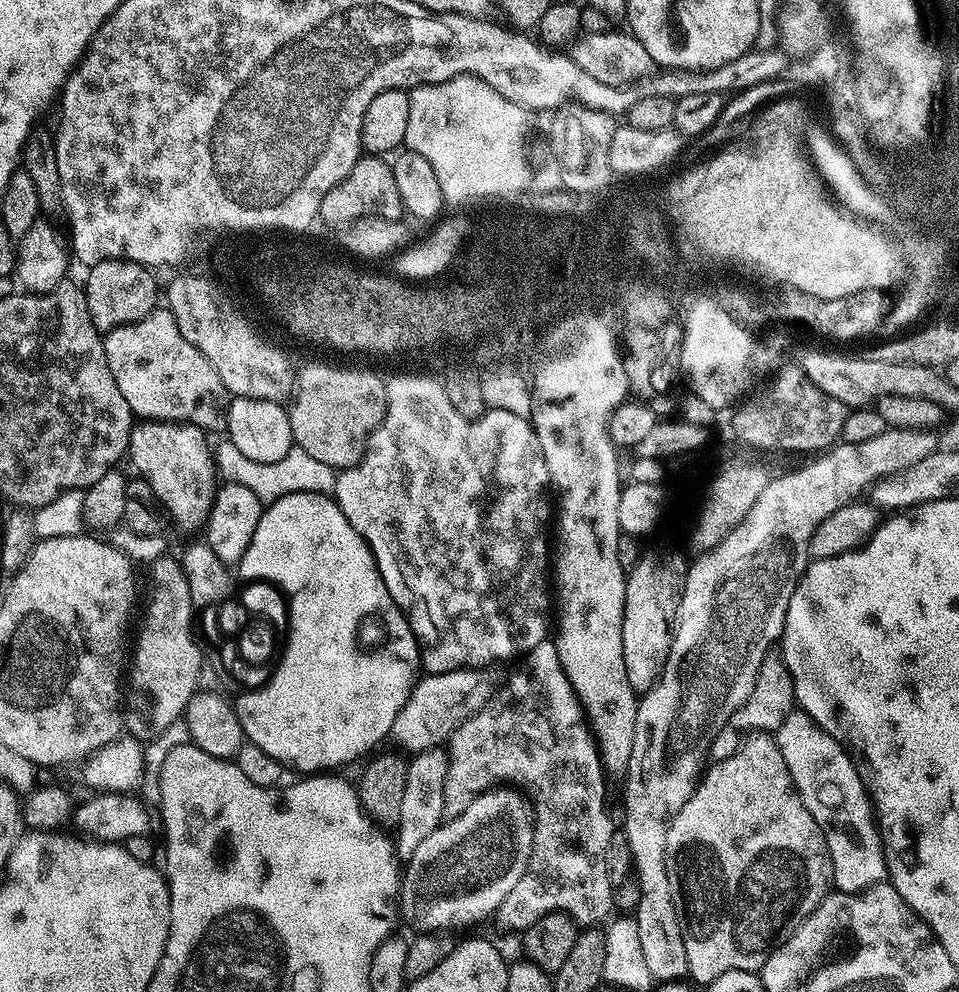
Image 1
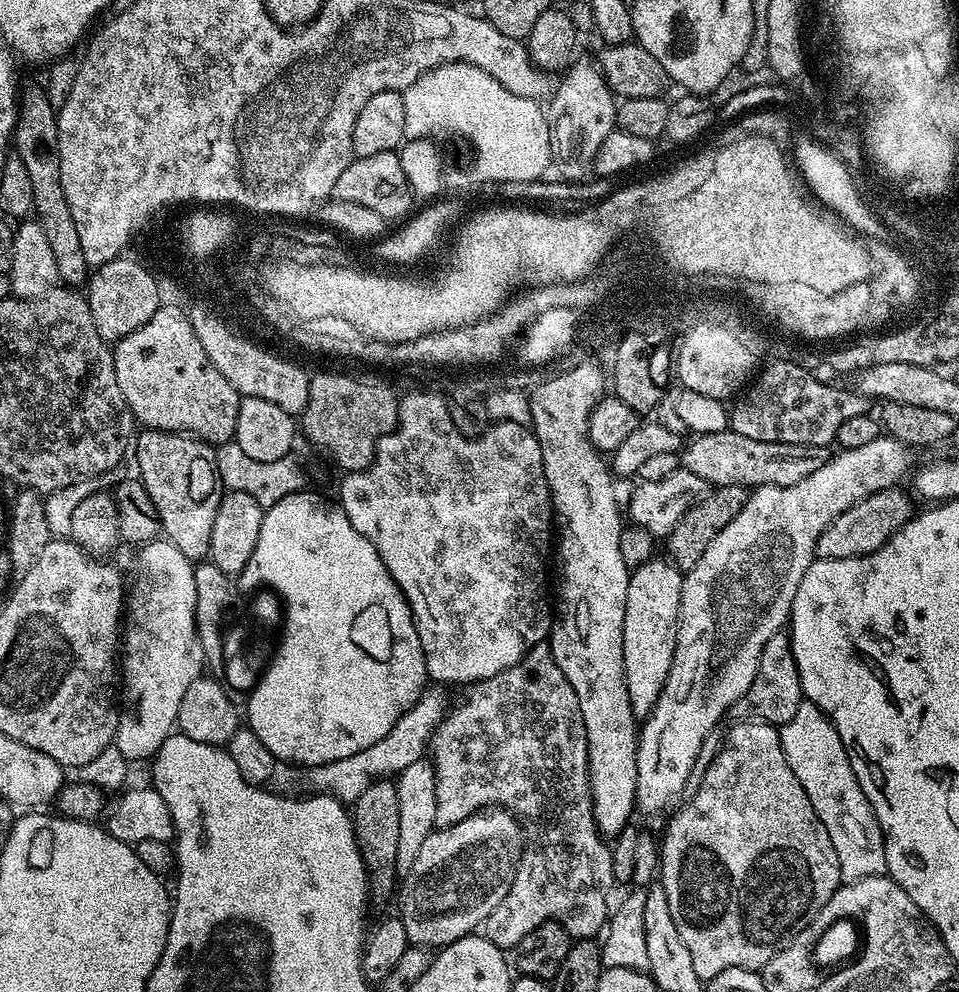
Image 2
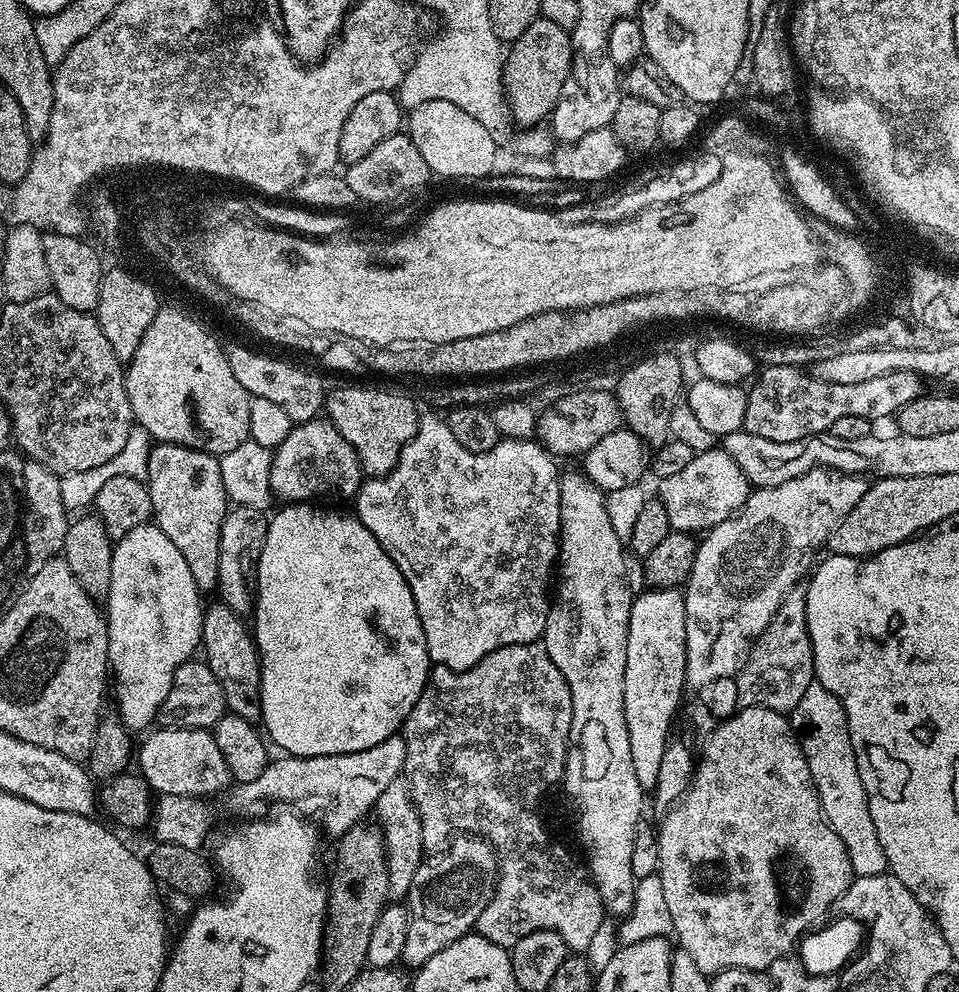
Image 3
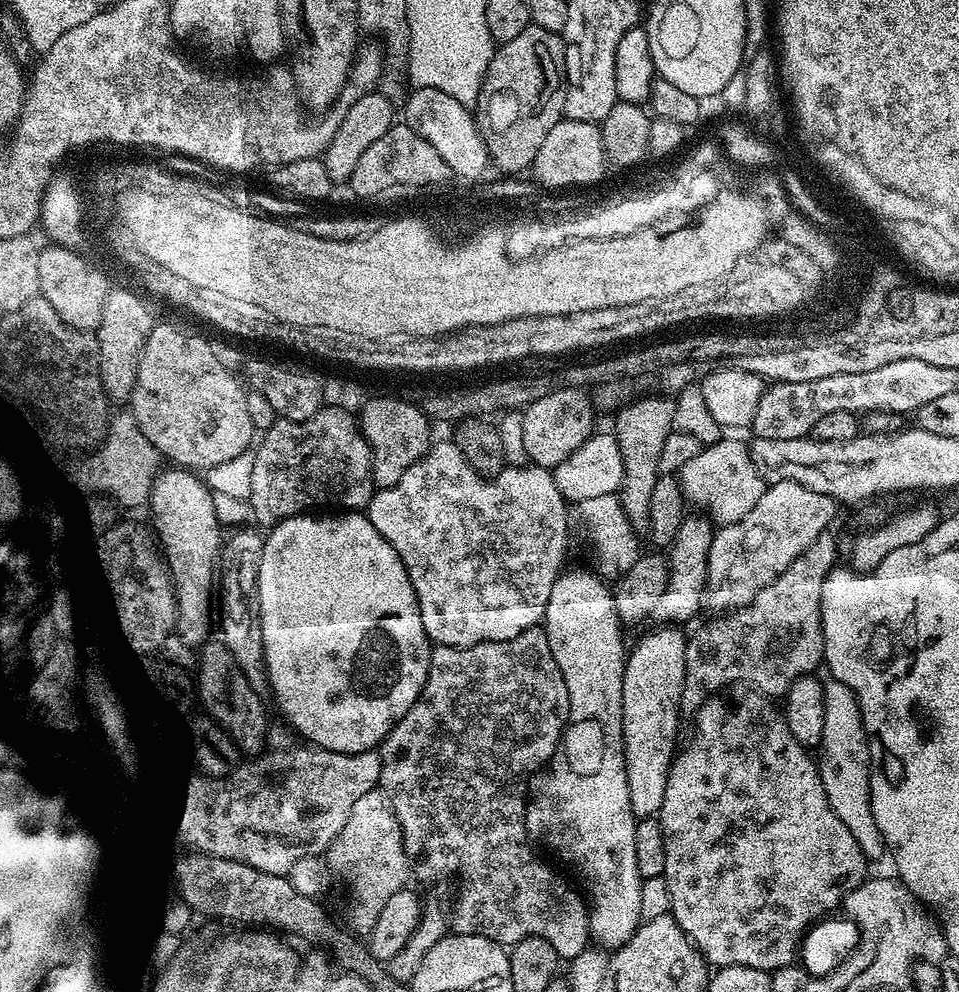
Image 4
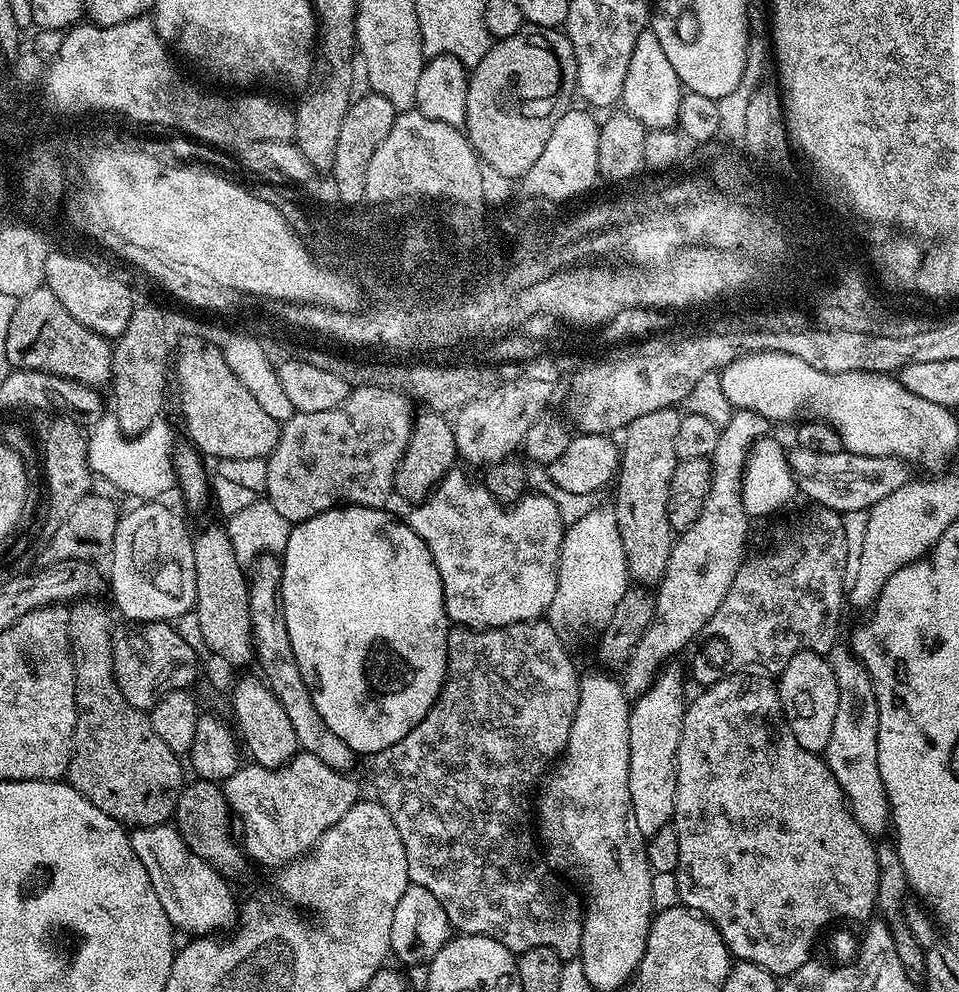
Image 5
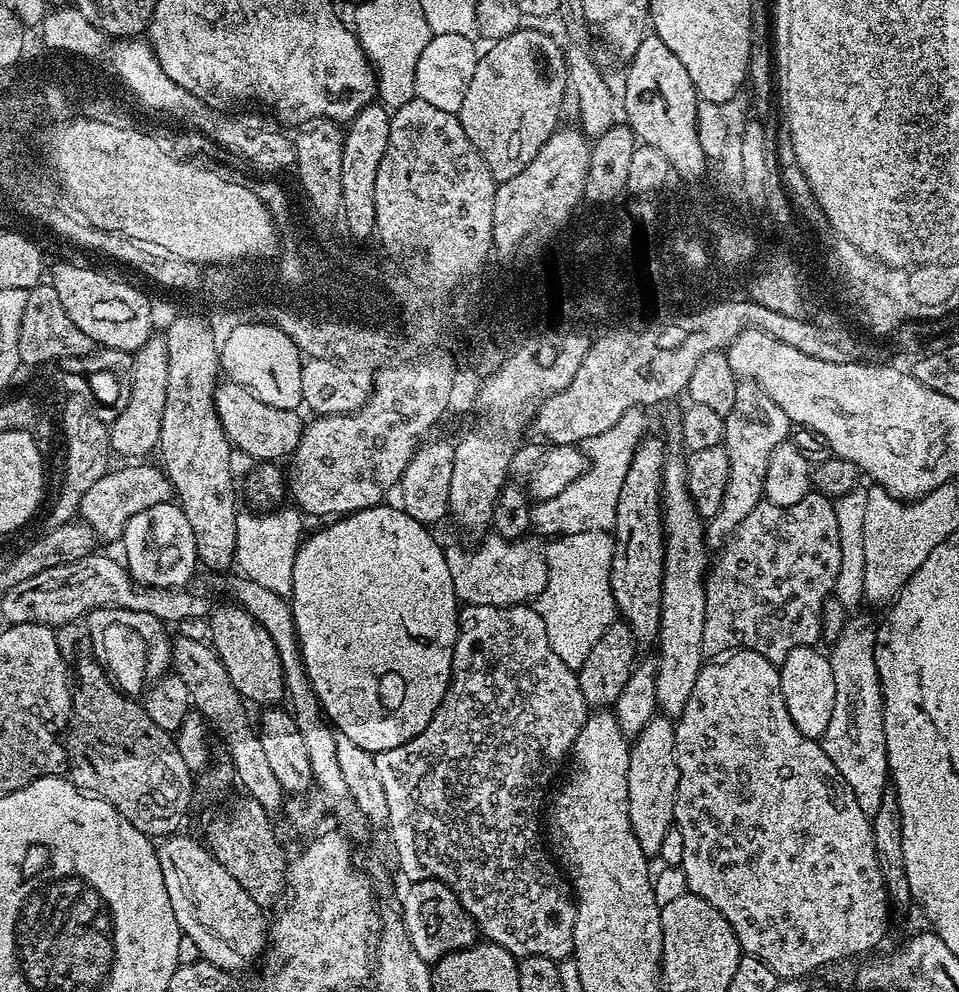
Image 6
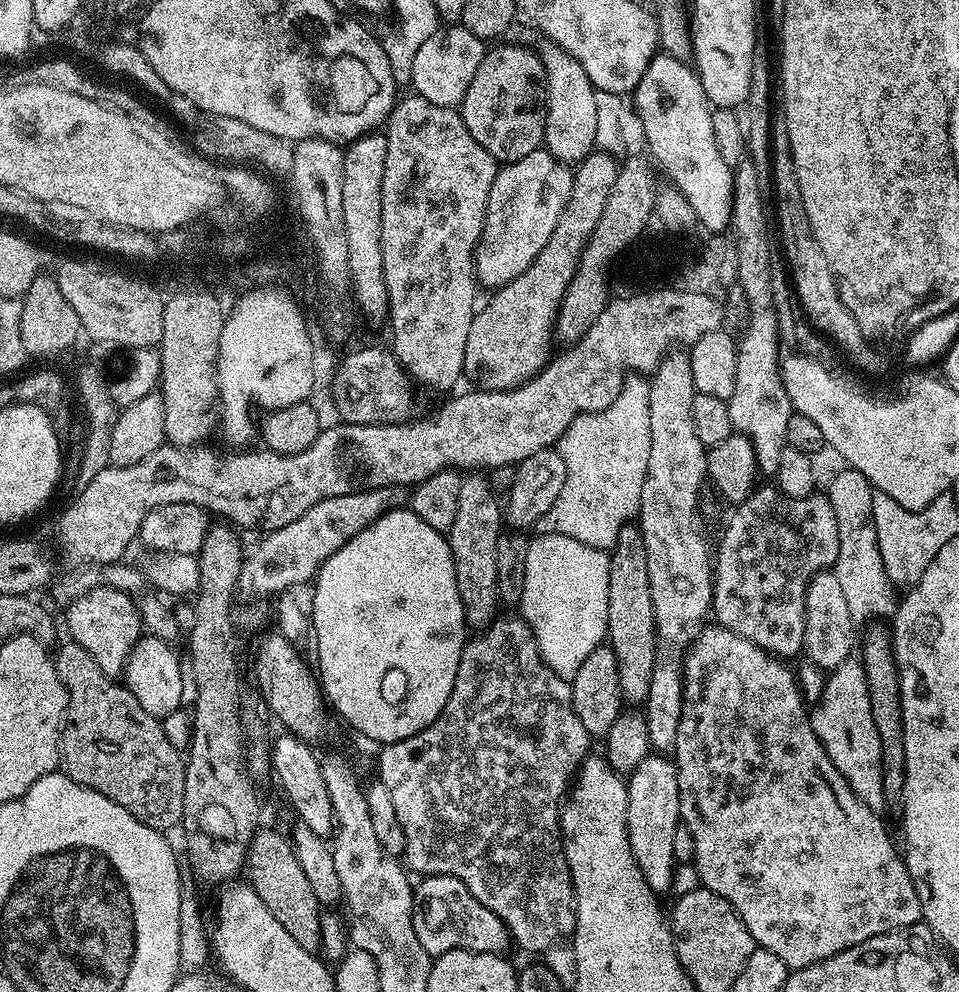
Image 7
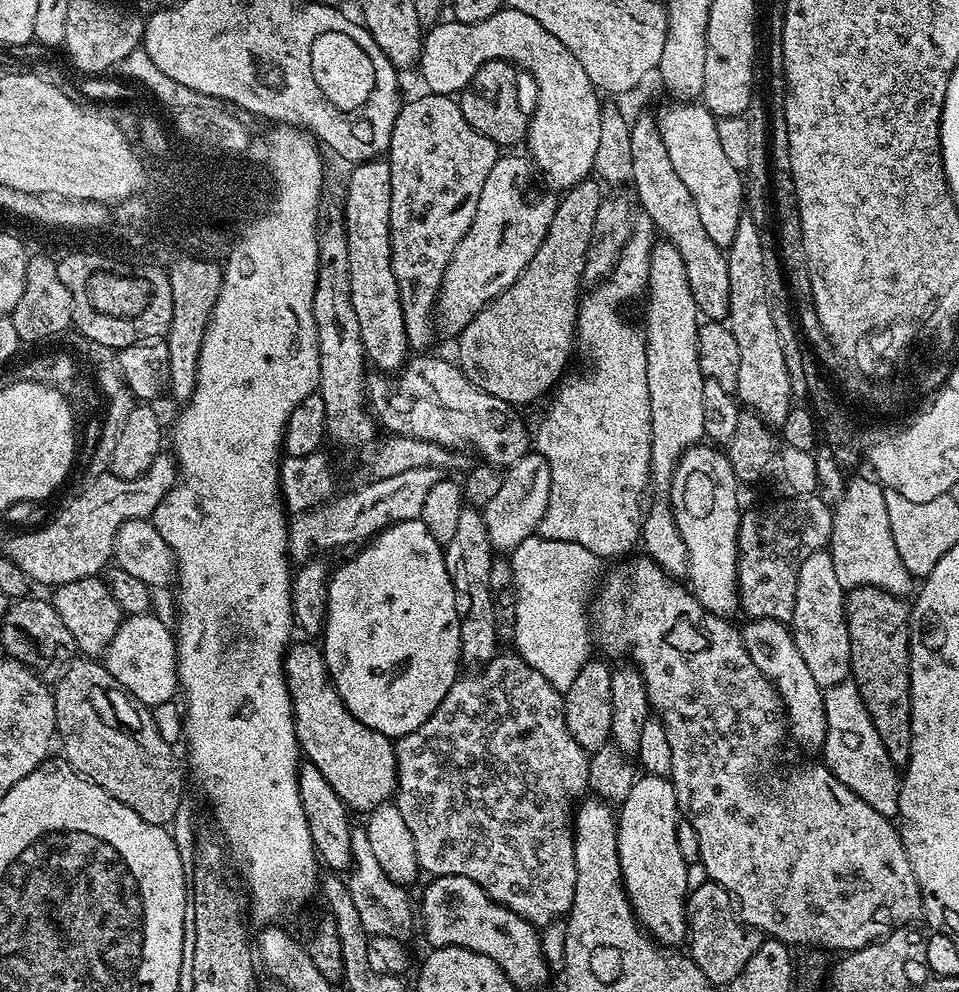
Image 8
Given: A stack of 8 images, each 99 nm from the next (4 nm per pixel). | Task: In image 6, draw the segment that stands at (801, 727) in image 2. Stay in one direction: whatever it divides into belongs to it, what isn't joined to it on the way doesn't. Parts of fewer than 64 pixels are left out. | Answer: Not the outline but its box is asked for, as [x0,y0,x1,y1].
[822,615,890,818]

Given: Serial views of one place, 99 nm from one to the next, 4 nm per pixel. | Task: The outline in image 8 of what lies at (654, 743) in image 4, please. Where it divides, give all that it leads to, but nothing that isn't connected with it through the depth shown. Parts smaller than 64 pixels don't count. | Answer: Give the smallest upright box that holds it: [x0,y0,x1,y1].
[616,775,689,946]

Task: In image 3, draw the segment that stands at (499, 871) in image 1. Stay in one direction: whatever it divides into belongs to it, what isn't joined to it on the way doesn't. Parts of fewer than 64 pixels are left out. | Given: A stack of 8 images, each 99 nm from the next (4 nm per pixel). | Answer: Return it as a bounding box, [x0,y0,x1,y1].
[400,834,496,970]

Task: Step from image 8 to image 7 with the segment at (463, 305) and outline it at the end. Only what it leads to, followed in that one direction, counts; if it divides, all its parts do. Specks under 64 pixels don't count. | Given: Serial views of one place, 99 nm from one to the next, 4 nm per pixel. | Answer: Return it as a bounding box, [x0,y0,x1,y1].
[476,146,573,290]

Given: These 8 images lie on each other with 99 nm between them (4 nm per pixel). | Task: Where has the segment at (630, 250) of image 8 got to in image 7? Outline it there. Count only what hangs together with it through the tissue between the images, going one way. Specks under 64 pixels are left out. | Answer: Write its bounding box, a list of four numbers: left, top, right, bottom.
[542,374,650,550]

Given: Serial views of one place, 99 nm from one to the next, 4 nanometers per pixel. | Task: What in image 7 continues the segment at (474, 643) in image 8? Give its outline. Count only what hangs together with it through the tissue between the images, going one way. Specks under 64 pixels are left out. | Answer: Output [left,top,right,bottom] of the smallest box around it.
[446,474,502,630]

